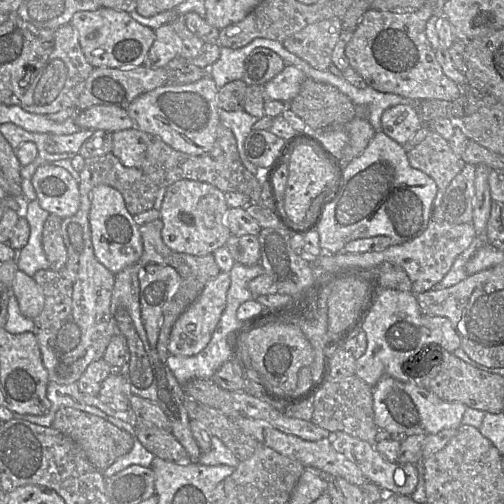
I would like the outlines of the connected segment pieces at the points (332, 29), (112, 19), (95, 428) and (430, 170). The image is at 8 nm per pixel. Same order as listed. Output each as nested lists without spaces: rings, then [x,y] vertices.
[[[333,17],[310,24],[282,45],[317,70],[328,70],[332,52],[341,35],[341,19]]]
[[[99,8],[76,12],[70,24],[76,29],[86,61],[92,67],[130,69],[145,65],[148,51],[155,40],[154,30],[144,26],[123,10]]]
[[[60,407],[55,412],[51,426],[79,444],[88,460],[101,472],[119,457],[128,453],[133,447],[134,440],[127,431],[118,428],[103,418],[73,407]]]
[[[436,131],[407,152],[410,165],[434,179],[438,189],[445,190],[466,164],[455,155],[448,141]]]

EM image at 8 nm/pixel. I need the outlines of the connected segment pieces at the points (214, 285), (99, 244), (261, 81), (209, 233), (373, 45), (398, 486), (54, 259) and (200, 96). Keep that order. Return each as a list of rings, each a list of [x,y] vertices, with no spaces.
[[[221,271],[217,277],[207,282],[200,295],[180,315],[174,323],[168,342],[168,351],[172,355],[192,356],[202,351],[226,308],[227,292],[231,284],[229,272]]]
[[[101,184],[91,192],[89,213],[91,240],[96,258],[113,274],[136,264],[143,254],[139,227],[128,212],[122,194],[115,188]]]
[[[256,48],[245,60],[242,80],[247,86],[264,86],[282,72],[285,65],[284,60],[272,50]]]
[[[179,180],[166,188],[160,219],[163,222],[162,240],[173,251],[195,256],[213,254],[225,246],[232,235],[226,225],[229,207],[225,193],[215,186],[195,180]]]
[[[423,5],[415,11],[380,11],[370,8],[362,16],[345,47],[350,67],[365,80],[367,86],[382,93],[419,101],[452,101],[459,98],[462,95],[461,87],[443,73],[425,33],[427,21],[438,12],[437,5]]]
[[[342,431],[330,432],[327,438],[337,452],[353,462],[383,491],[407,496],[415,491],[419,480],[415,464],[389,462],[372,444]]]
[[[50,214],[42,232],[42,246],[49,262],[49,269],[60,270],[67,262],[67,249],[61,233],[62,218]]]
[[[211,76],[185,85],[164,85],[135,98],[127,107],[135,127],[159,137],[173,149],[202,155],[209,152],[216,140],[220,123],[217,105],[218,89]]]

